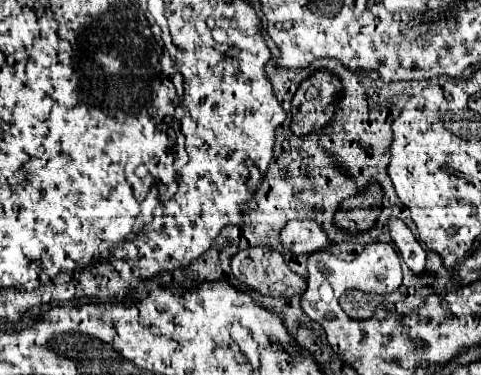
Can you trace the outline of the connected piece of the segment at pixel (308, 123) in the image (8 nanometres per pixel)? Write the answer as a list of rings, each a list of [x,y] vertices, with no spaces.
[[[317,69],[297,89],[291,101],[291,131],[307,135],[329,125],[335,113],[335,91],[339,77],[327,69]]]

